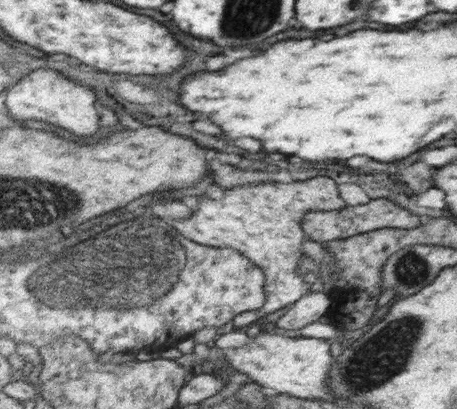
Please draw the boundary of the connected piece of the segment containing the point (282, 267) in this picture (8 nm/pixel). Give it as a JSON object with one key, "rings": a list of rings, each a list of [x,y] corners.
{"rings":[[[319,176],[319,178],[311,178],[311,180],[305,180],[305,182],[293,182],[293,184],[281,184],[281,182],[275,182],[275,184],[255,184],[255,186],[239,186],[239,188],[233,188],[233,190],[227,190],[227,194],[221,198],[221,200],[211,200],[211,198],[205,198],[205,200],[201,200],[201,204],[197,206],[197,210],[195,210],[195,216],[191,216],[188,219],[181,219],[180,221],[173,222],[173,226],[185,237],[189,240],[198,242],[202,245],[207,246],[216,246],[216,247],[231,247],[235,250],[240,250],[241,254],[244,254],[249,260],[252,260],[256,263],[257,266],[260,266],[264,273],[266,274],[267,284],[265,289],[267,289],[267,295],[265,304],[259,310],[245,311],[243,314],[239,314],[233,320],[234,328],[243,329],[244,327],[249,327],[254,325],[255,320],[259,320],[261,317],[266,317],[268,314],[273,312],[277,312],[277,310],[281,310],[281,308],[285,308],[285,306],[289,306],[289,304],[293,304],[293,302],[297,302],[299,298],[303,298],[307,293],[311,293],[311,284],[309,282],[305,282],[303,280],[303,275],[297,271],[297,266],[299,266],[299,260],[306,256],[304,253],[304,240],[309,238],[304,231],[303,220],[305,216],[307,216],[307,212],[311,212],[311,210],[341,210],[343,208],[343,204],[347,206],[346,202],[343,202],[344,198],[341,198],[341,194],[339,194],[339,190],[337,190],[338,184],[335,183],[333,178],[327,178],[327,176]]]}

